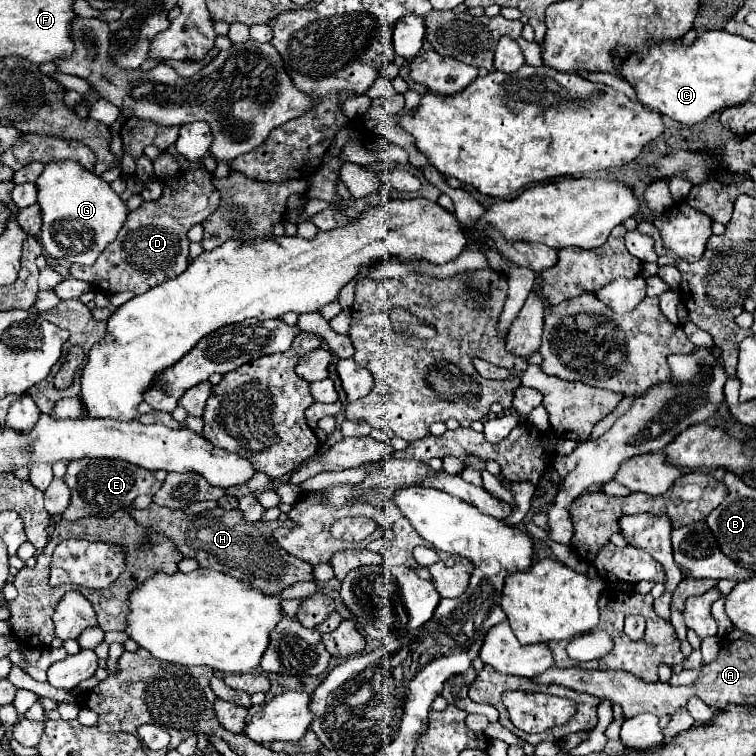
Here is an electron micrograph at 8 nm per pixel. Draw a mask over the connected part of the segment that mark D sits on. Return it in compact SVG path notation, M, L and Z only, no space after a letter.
M205 169L185 171L165 181L163 195L157 201L143 201L139 209L127 215L117 239L97 257L91 267L71 265L69 273L93 285L103 293L133 291L135 295L145 293L163 281L175 279L187 267L189 239L187 231L195 223L203 223L219 205L219 191L211 183L211 173Z

